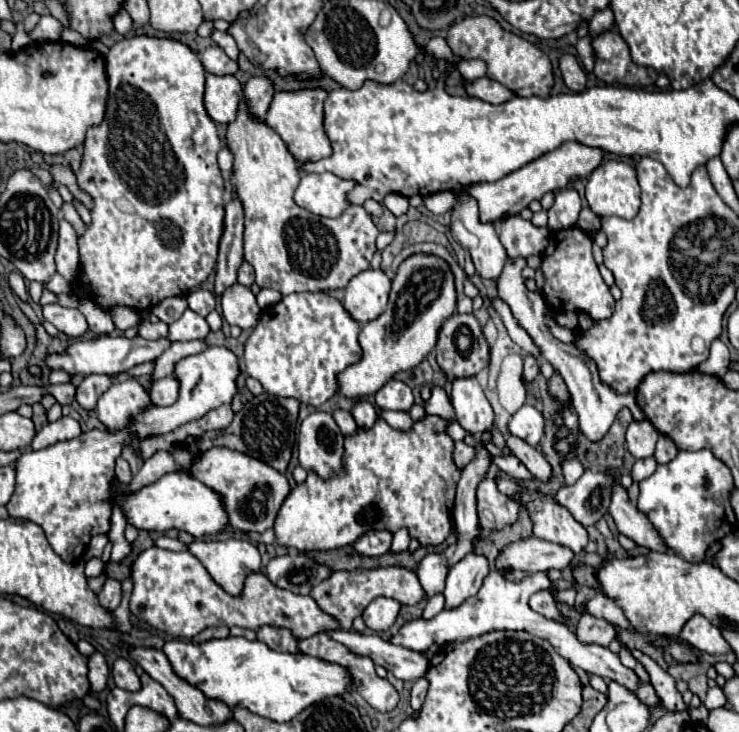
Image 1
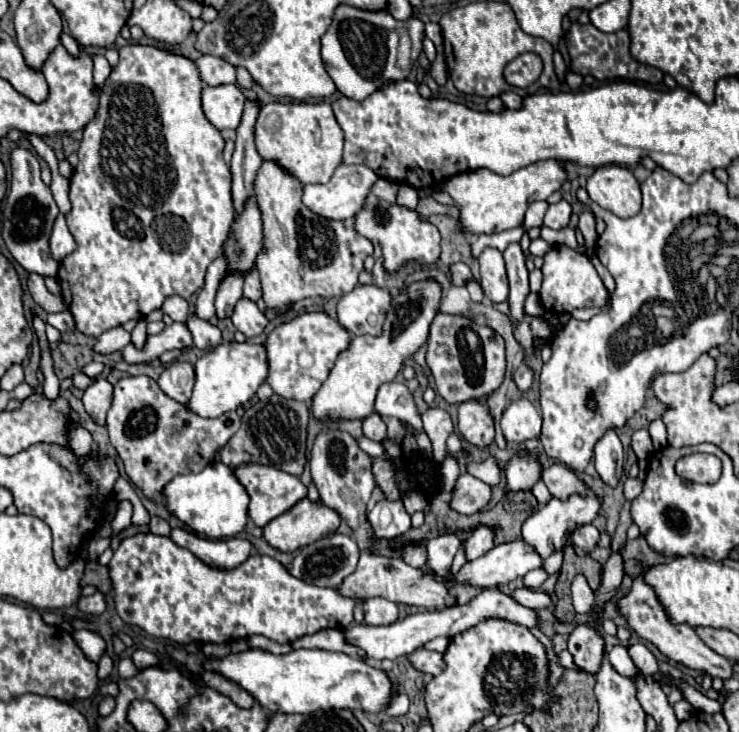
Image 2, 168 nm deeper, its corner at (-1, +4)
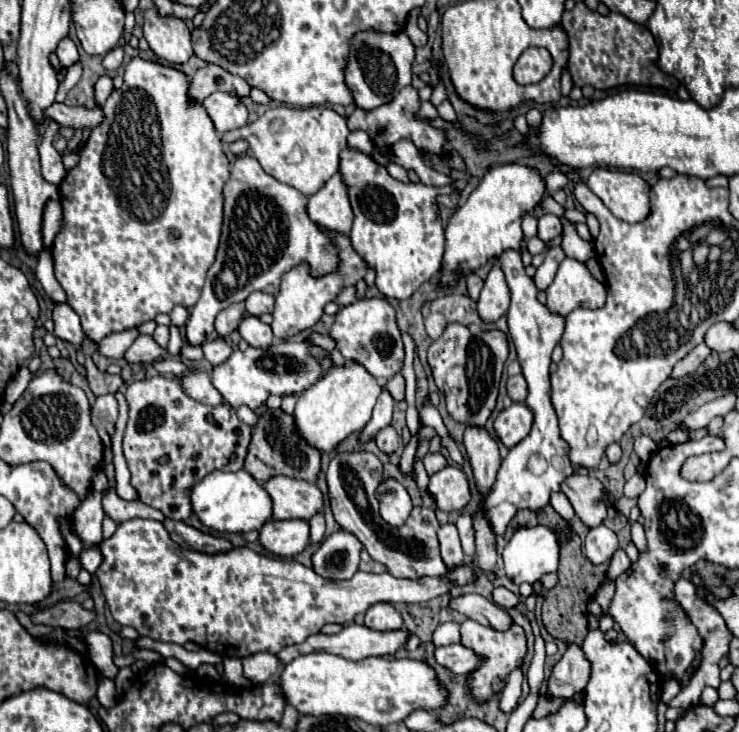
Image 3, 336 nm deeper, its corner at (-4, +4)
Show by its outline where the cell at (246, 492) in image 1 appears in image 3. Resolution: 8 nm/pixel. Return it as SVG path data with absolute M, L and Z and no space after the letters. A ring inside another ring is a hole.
M275 475L263 483L273 501L273 519L305 519L323 509L323 495L315 483Z

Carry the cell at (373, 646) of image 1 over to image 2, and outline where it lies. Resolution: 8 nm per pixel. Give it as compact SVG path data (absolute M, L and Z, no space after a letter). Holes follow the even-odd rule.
M418 649L410 655L412 665L422 671L422 673L430 673L430 675L440 675L444 671L444 655L438 651L428 651L428 649Z

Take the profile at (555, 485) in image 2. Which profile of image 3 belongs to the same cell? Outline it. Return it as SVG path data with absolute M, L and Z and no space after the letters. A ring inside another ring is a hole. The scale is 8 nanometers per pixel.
M573 473L561 483L561 491L571 501L571 507L575 509L575 515L587 525L595 527L601 525L607 517L607 505L605 505L605 489L599 479L591 479L589 475Z

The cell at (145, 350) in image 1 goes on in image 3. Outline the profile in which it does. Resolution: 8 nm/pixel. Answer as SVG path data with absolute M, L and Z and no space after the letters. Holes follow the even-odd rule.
M249 155L237 157L237 161L231 167L231 177L229 177L229 181L225 185L225 217L223 217L221 245L219 245L215 263L207 271L207 279L205 279L205 287L203 287L201 299L193 305L189 321L185 323L185 339L187 339L187 343L201 345L207 339L207 335L213 333L213 329L215 329L213 323L215 323L217 313L221 309L225 309L227 305L235 303L235 301L247 299L249 293L265 291L265 293L275 295L277 287L279 287L279 277L287 269L295 267L299 261L307 261L315 275L323 275L323 273L335 271L337 253L329 245L327 237L323 233L319 233L317 227L311 223L311 219L307 217L307 211L305 211L305 205L307 205L307 197L305 195L301 195L291 185L275 181L271 175L267 175L263 171L259 161L255 161Z

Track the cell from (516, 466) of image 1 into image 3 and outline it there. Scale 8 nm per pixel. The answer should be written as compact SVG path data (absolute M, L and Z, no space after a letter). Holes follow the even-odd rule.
M551 493L551 507L563 517L563 519L571 519L575 513L571 509L571 503L567 501L567 497L563 493Z

